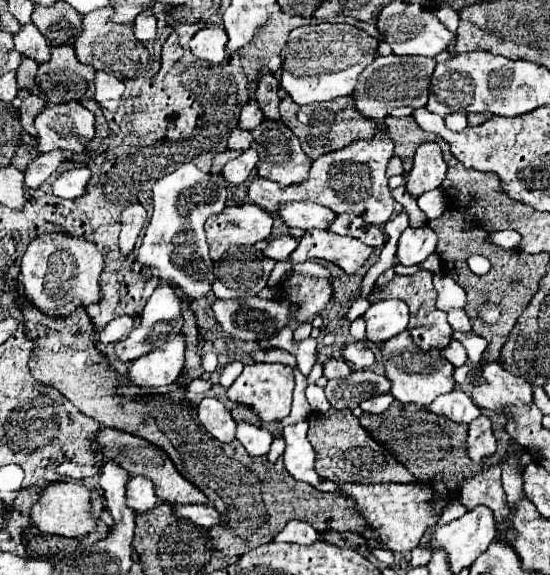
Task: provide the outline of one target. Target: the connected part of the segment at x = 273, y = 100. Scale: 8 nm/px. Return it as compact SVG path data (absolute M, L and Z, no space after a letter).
M261 71L255 97L257 97L257 103L263 111L263 115L273 121L279 121L279 101L281 99L279 99L277 91L279 91L279 81L273 77L273 73Z

